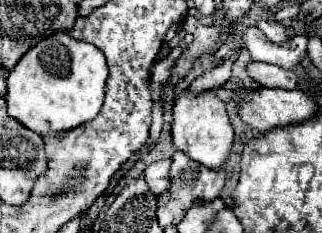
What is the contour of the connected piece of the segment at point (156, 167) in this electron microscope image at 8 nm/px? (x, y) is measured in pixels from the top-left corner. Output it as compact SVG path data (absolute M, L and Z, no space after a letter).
M162 158L162 160L152 162L152 164L144 170L146 184L150 186L150 190L152 190L156 196L162 194L162 192L166 192L166 190L170 188L170 176L168 176L170 164L172 164L172 160Z

